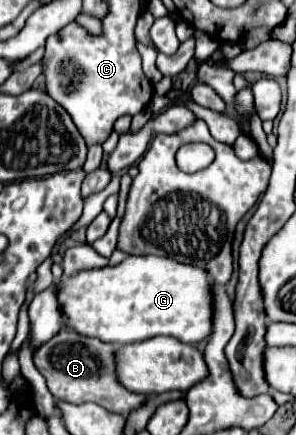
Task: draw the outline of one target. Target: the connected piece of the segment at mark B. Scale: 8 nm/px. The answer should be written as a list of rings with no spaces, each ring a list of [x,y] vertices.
[[[59,331],[49,343],[33,353],[33,361],[41,375],[47,379],[47,387],[57,401],[67,403],[97,403],[105,409],[121,415],[129,415],[149,401],[149,395],[131,393],[117,379],[115,349],[111,343],[103,343],[93,337],[79,335],[75,331]]]

